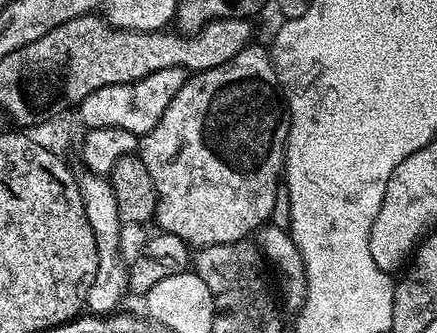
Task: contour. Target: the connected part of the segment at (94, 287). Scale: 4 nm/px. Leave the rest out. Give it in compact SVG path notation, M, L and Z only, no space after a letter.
M82 169L76 175L78 194L82 200L83 212L87 216L87 224L91 224L91 232L97 238L97 273L93 275L83 295L83 302L94 315L108 315L118 309L117 301L121 298L121 286L126 285L127 274L117 267L119 263L118 246L119 231L123 223L123 215L119 209L119 199L113 192L113 185L108 177L98 176L89 169Z

